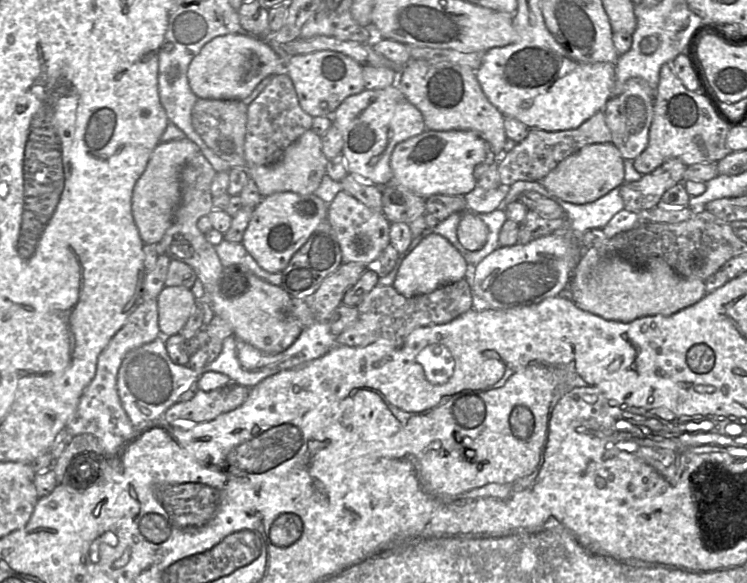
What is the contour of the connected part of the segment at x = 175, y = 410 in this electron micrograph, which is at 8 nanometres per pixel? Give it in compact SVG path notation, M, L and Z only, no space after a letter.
M231 383L225 387L202 391L196 389L192 399L177 402L166 410L162 421L172 423L175 420L189 420L205 423L219 415L239 407L247 398L250 388Z

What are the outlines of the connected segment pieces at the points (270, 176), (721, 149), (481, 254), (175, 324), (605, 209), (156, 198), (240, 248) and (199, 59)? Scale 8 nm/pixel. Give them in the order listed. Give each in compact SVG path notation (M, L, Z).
M310 129L293 142L279 161L271 165L246 167L249 178L256 183L262 197L276 192L293 192L299 195L314 194L326 174L327 158L322 152L321 138Z
M666 63L660 69L659 83L655 90L648 144L633 160L633 166L637 172L645 175L669 159L677 159L686 166L718 162L731 151L726 145L729 130L707 99L698 91L688 90L673 73L671 63Z
M502 184L493 190L485 190L476 186L472 191L464 195L468 210L476 213L488 228L488 238L481 249L470 251L460 244L457 238L457 227L461 213L453 213L435 227L426 228L420 236L413 237L408 249L398 255L392 270L388 274L379 277L377 284L391 286L404 257L417 246L422 238L433 233L447 239L467 262L464 278L467 279L471 286L474 295L474 308L510 309L536 304L546 298L563 294L569 285L576 265L575 249L570 247L561 236L551 234L532 240L527 244L517 243L509 247L499 245L500 230L507 217L506 213L498 209L498 207L508 194L508 191L509 186Z
M165 286L157 298L161 336L179 334L192 315L196 301L192 291L186 287Z
M617 187L594 202L575 205L554 196L564 212L564 219L569 223L575 237L581 243L584 232L592 229L602 229L618 212L624 209L624 202Z
M190 139L160 142L149 158L146 169L136 182L132 194L132 215L144 244L158 244L172 225L179 206L180 172L186 162L199 153Z
M223 239L215 249L224 268L232 265L245 266L257 277L270 284L281 286L282 279L263 270L241 243L228 242Z
M227 34L215 37L202 47L188 67L187 78L192 92L200 99L242 101L266 77L285 73L286 65L286 61L262 39Z

